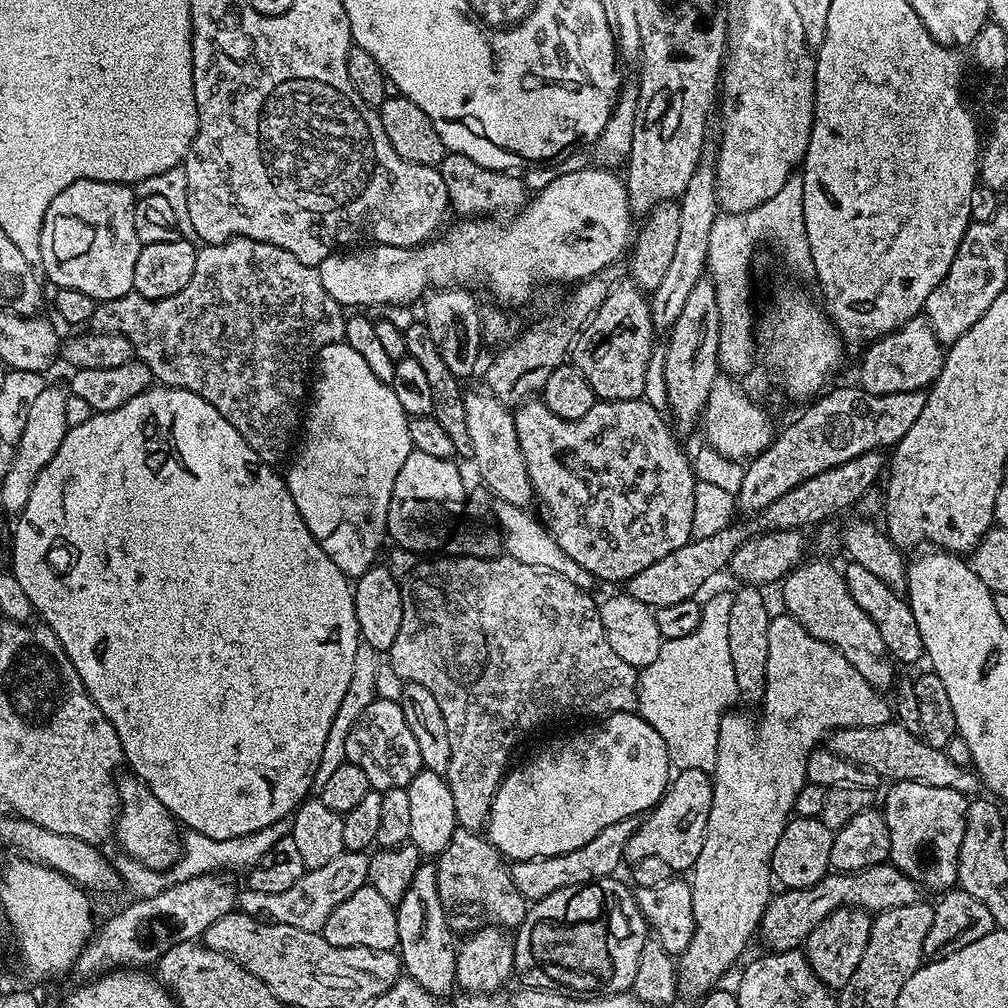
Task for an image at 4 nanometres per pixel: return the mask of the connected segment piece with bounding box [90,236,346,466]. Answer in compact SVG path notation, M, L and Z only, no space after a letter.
M236 236L233 240L227 240L221 244L204 244L196 253L194 274L190 278L190 282L186 282L186 286L182 286L182 290L178 290L178 294L161 300L147 300L133 290L127 292L122 298L101 300L96 305L90 324L97 332L120 332L126 336L132 344L133 353L149 368L153 377L161 385L193 392L206 402L210 402L210 406L214 406L218 410L218 414L222 414L222 418L226 418L226 422L230 422L230 426L234 426L234 430L238 430L238 434L242 434L242 438L246 438L246 442L255 450L258 458L276 466L279 465L278 462L284 455L286 455L285 457L289 455L290 449L293 447L292 435L295 432L297 435L298 429L301 427L302 405L305 403L306 393L310 388L310 369L326 345L338 344L343 341L345 319L345 309L334 298L330 298L330 294L326 294L326 286L322 286L322 278L313 265L298 262L298 258L294 258L294 254L273 244L267 244L261 240L251 240L245 236Z

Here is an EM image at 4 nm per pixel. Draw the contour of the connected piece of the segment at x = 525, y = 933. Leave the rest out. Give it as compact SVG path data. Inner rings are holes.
M610 875L589 884L566 886L529 907L526 918L515 929L512 950L514 972L517 977L520 975L519 983L523 987L553 988L555 992L577 996L609 996L631 989L634 974L638 974L638 957L642 955L645 940L649 939L650 929L636 904L633 889L616 879Z

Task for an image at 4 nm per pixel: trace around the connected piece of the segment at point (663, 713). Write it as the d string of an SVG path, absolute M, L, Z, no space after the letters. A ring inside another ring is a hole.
M720 592L708 601L704 600L700 625L686 637L665 641L658 650L658 658L654 658L654 662L639 673L638 714L646 723L654 726L658 734L662 734L662 742L666 742L668 751L668 763L673 769L693 768L707 773L715 769L720 724L726 719L732 699L735 701L738 696L727 637L732 599L728 592Z

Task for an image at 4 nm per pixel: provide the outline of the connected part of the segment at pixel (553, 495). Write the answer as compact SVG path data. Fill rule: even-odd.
M528 398L519 405L520 409L515 409L516 433L520 449L526 462L528 477L532 483L532 491L537 501L544 503L544 512L548 515L546 527L552 533L552 537L558 542L578 566L582 566L589 577L597 576L600 580L617 580L623 582L642 573L648 566L653 566L660 559L666 557L674 550L693 539L692 523L694 522L694 494L696 493L697 478L694 471L693 461L684 453L684 448L679 444L677 433L670 427L665 413L655 408L652 404L647 404L647 399L639 400L605 400L597 402L586 414L577 420L567 420L558 418L549 412L544 406L543 399Z

